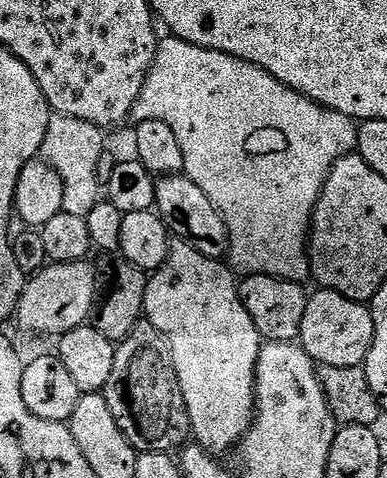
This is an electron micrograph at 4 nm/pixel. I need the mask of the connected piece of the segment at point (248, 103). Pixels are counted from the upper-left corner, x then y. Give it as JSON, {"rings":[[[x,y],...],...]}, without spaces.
{"rings":[[[173,37],[163,38],[159,42],[158,53],[144,83],[144,89],[134,106],[132,119],[135,124],[143,123],[149,119],[164,121],[164,125],[169,125],[172,128],[172,133],[176,133],[176,141],[180,141],[180,149],[184,149],[184,174],[192,181],[196,181],[196,185],[200,185],[200,189],[204,189],[208,201],[212,201],[212,205],[216,205],[216,209],[226,219],[226,225],[231,234],[228,263],[239,276],[267,275],[300,284],[305,284],[311,278],[308,240],[310,224],[314,218],[314,207],[318,204],[318,198],[322,195],[324,185],[328,181],[336,161],[351,154],[358,146],[359,124],[355,120],[349,119],[344,113],[336,113],[332,109],[322,107],[306,95],[293,91],[291,87],[285,87],[264,69],[260,69],[248,61],[240,61],[240,57],[204,49],[200,45],[192,45],[188,41]]]}

